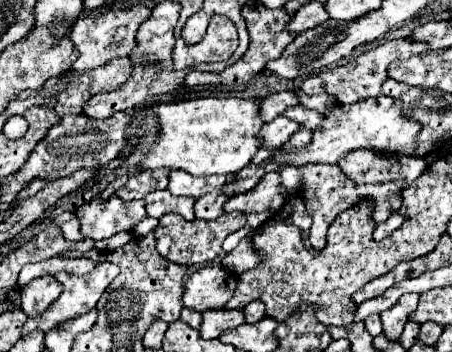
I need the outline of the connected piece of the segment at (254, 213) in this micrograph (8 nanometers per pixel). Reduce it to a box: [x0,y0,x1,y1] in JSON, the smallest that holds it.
[223,171,287,253]

